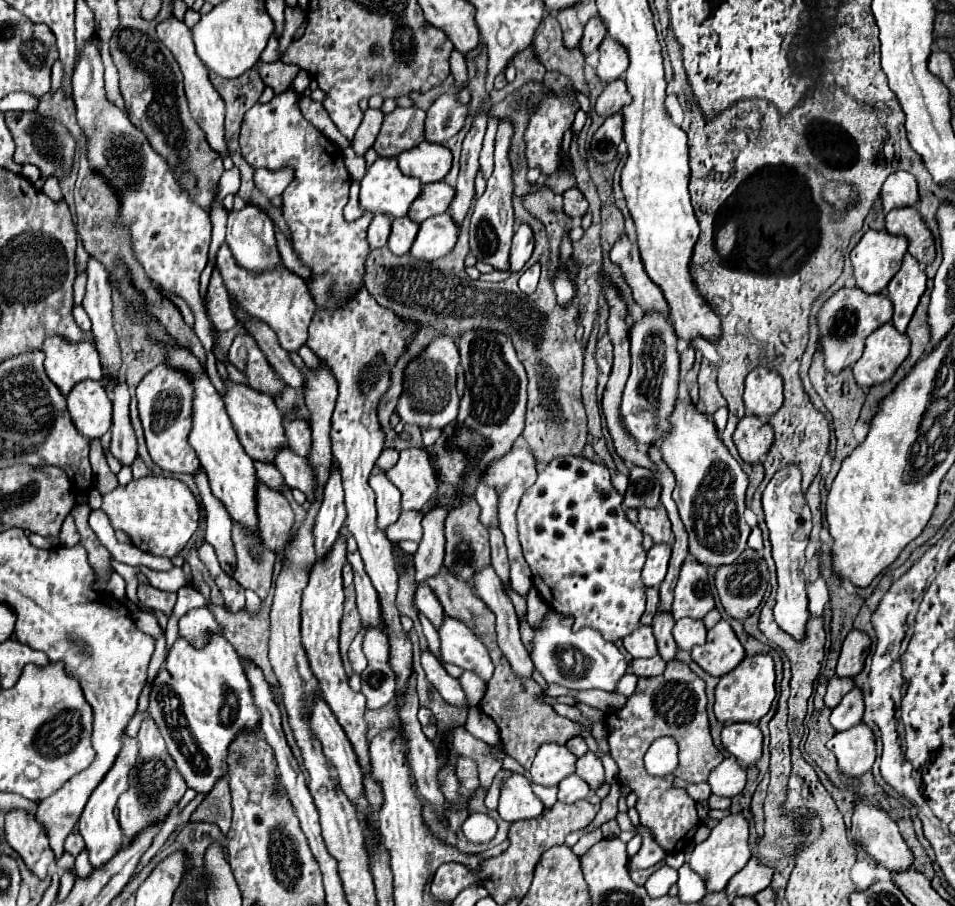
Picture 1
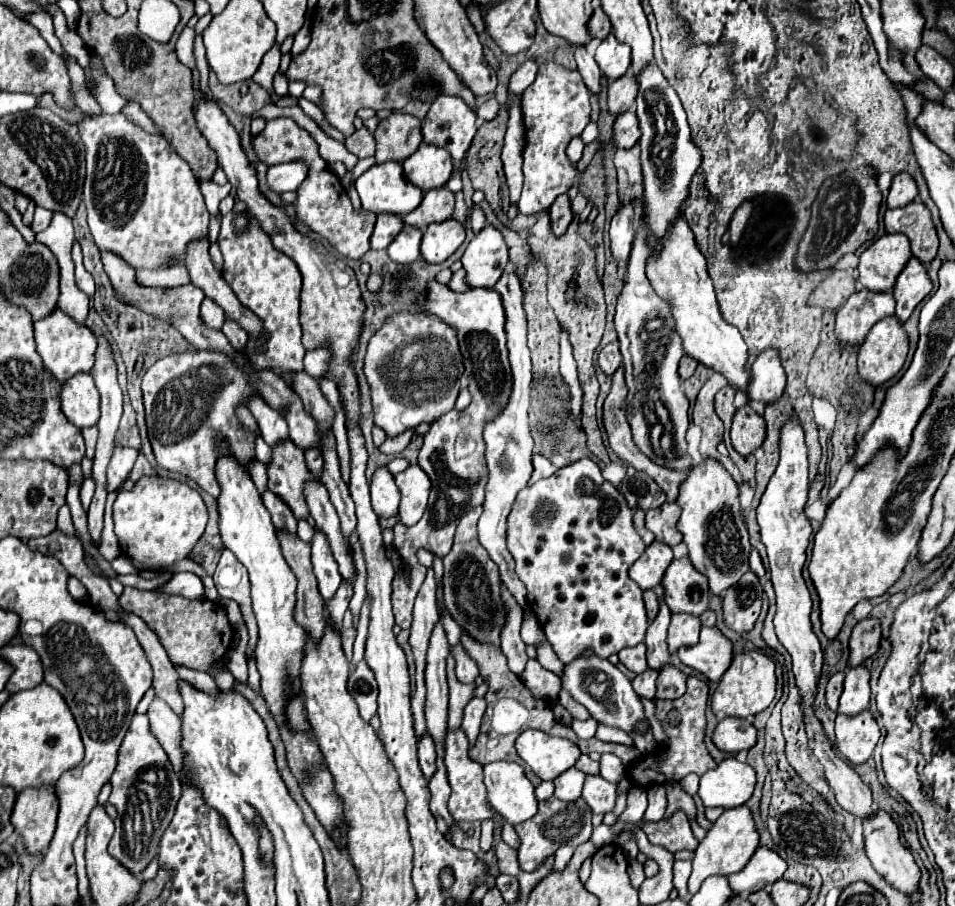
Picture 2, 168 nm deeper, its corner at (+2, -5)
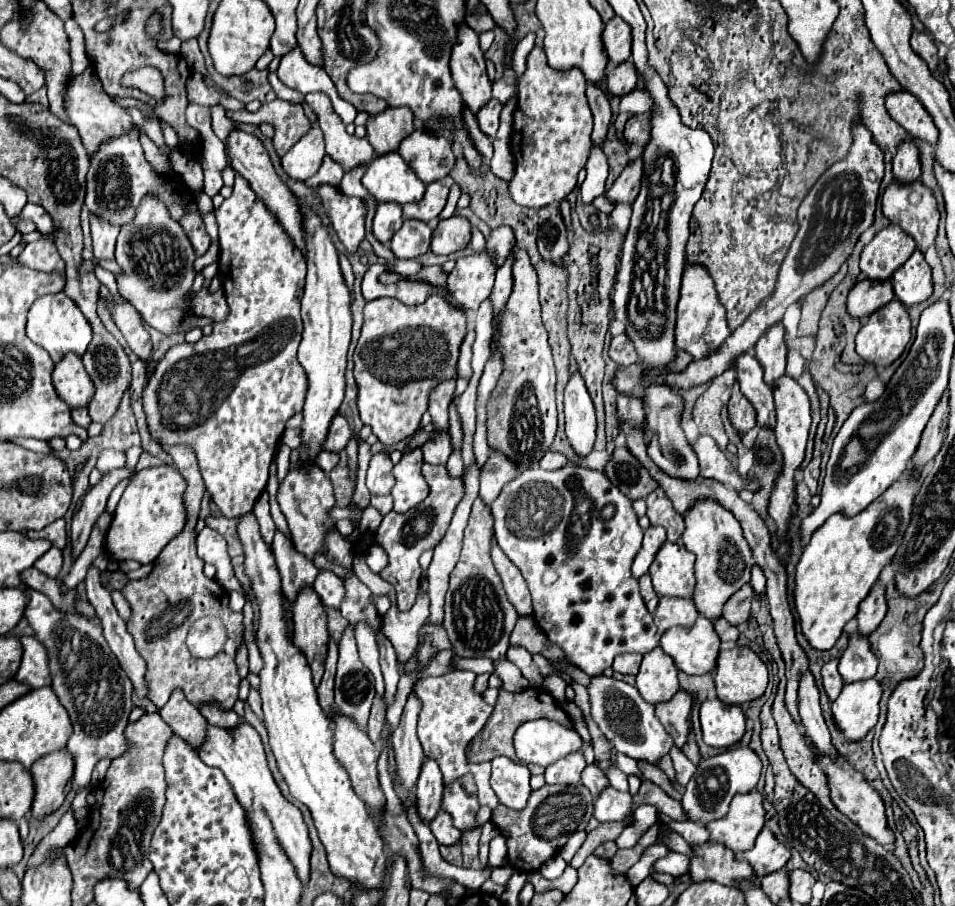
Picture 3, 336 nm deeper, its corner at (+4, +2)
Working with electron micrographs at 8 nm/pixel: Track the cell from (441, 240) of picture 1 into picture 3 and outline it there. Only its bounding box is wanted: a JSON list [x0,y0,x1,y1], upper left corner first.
[431,214,471,256]

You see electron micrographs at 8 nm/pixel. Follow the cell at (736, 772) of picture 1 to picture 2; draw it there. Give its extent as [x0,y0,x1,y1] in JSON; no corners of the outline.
[699,757,755,807]

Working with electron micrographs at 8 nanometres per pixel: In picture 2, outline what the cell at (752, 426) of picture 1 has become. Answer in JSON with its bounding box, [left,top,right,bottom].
[731,405,765,457]

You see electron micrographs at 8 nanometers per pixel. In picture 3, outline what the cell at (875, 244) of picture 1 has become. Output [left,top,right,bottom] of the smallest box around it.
[861,224,915,280]

